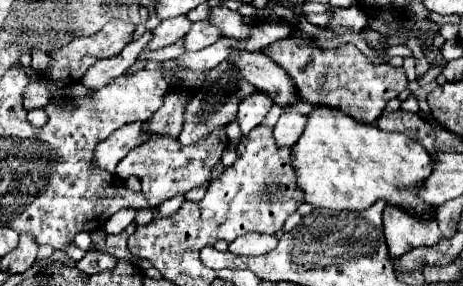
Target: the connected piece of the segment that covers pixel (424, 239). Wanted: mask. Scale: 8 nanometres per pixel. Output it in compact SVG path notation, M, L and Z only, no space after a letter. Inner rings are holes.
M384 209L384 239L392 259L416 247L432 247L440 237L438 221L420 225L420 221L412 221L412 217L408 217L408 213L400 213L400 209Z

